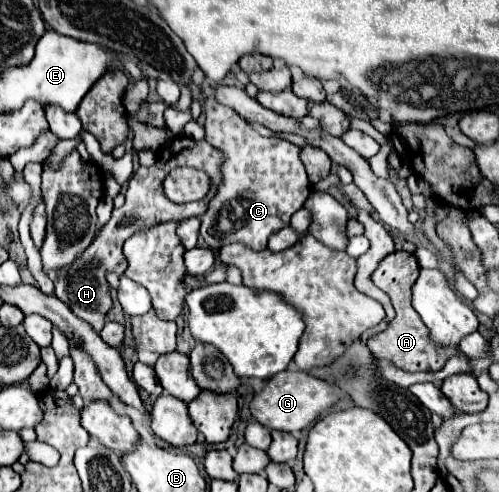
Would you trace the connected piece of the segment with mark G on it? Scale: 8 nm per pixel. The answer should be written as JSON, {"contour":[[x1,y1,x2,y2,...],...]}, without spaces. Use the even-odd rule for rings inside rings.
{"contour":[[283,371,273,375,267,385,253,395,249,409,251,415,267,429,287,431,287,433,299,433,305,429,313,419,317,419,325,409,329,409,333,403,337,403,341,391,337,385,329,385,327,381,303,373,303,371]]}

